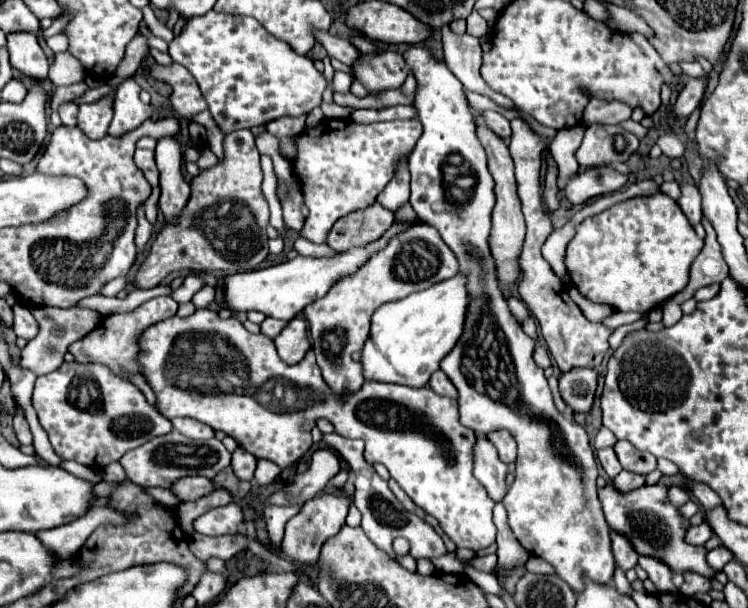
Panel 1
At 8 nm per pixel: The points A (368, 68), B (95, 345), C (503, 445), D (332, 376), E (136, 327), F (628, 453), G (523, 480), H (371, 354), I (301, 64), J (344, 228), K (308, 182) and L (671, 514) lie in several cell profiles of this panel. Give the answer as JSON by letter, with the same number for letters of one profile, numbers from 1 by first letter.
{"A":1,"B":2,"C":3,"D":4,"E":2,"F":5,"G":6,"H":7,"I":8,"J":9,"K":10,"L":11}

